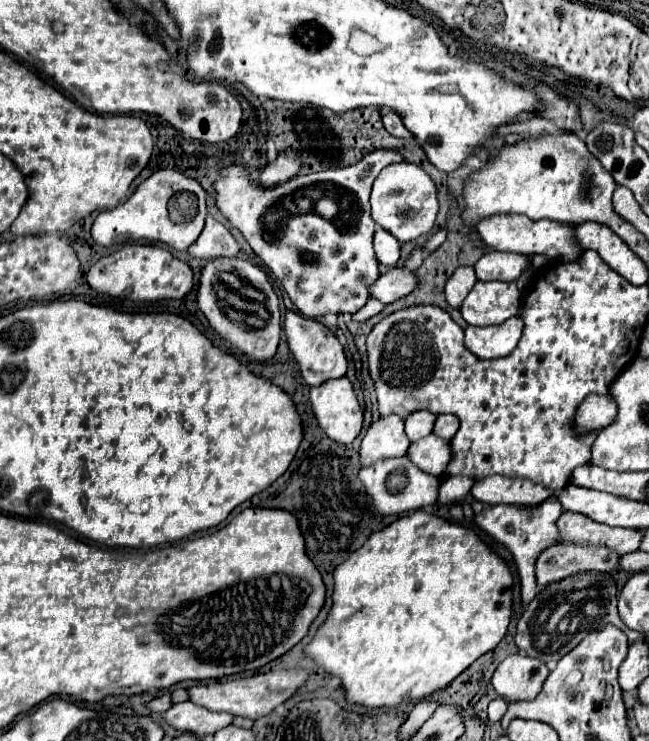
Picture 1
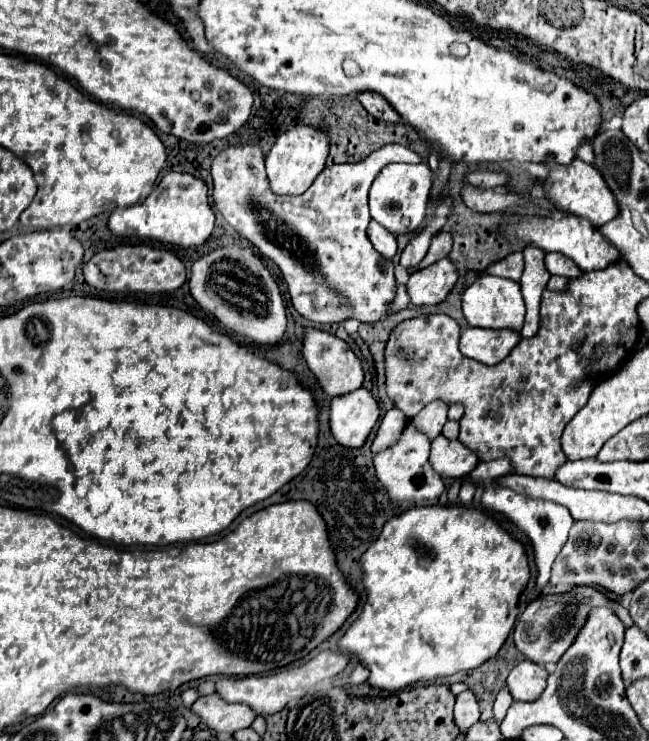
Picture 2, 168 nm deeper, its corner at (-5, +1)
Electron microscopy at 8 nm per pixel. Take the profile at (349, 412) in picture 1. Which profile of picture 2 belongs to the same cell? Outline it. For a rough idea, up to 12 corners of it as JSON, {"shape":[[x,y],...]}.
{"shape":[[360,388],[330,404],[340,446],[360,448],[380,418]]}

